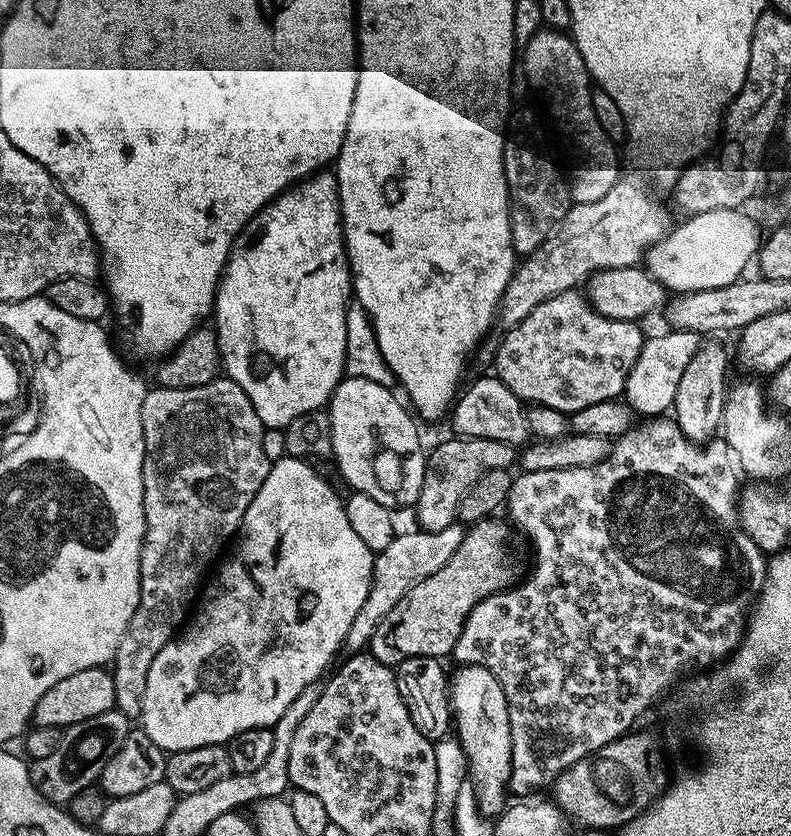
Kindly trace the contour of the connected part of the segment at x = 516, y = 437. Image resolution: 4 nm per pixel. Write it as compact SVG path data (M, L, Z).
M488 374L481 380L465 387L457 395L451 409L450 421L457 437L494 438L498 442L506 442L513 446L529 443L528 413L525 405L495 375Z

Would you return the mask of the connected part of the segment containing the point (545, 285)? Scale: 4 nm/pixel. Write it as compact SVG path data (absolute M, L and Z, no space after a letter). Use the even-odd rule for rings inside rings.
M621 178L598 202L573 204L550 238L519 261L500 299L499 327L501 324L501 329L507 330L518 326L534 306L542 306L542 302L554 298L554 294L573 291L598 270L637 267L648 248L657 244L669 230L667 210L640 180Z

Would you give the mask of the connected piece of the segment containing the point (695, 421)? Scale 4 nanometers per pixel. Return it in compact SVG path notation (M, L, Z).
M705 341L691 358L678 382L672 414L684 436L692 443L707 443L715 437L723 423L728 389L727 372L728 354L725 348L718 342Z

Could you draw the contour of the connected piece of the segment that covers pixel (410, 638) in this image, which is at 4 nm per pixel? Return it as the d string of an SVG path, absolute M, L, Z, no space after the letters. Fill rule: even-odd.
M496 519L473 523L464 533L462 546L454 550L454 558L438 574L418 581L402 602L378 622L370 645L370 655L378 658L378 662L395 666L415 656L447 657L458 642L458 634L462 634L470 610L486 597L517 583L516 556L511 548L513 529Z

